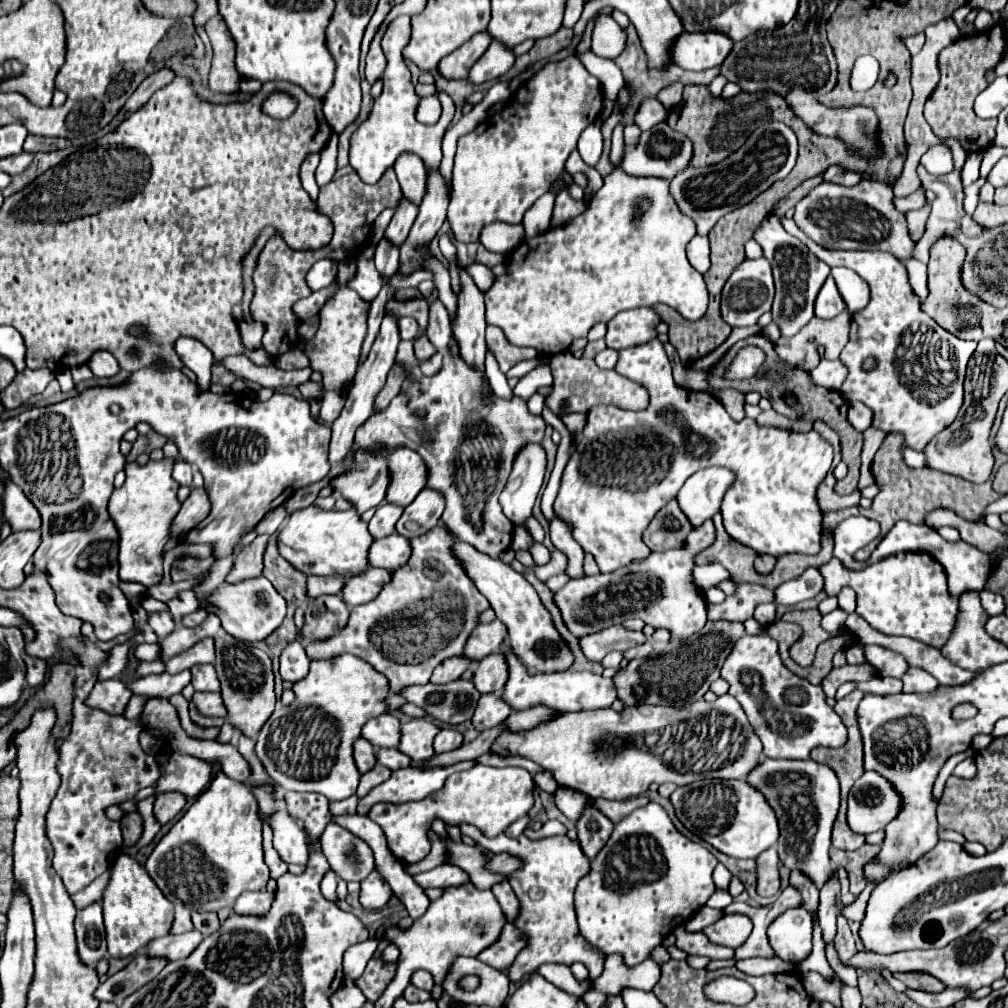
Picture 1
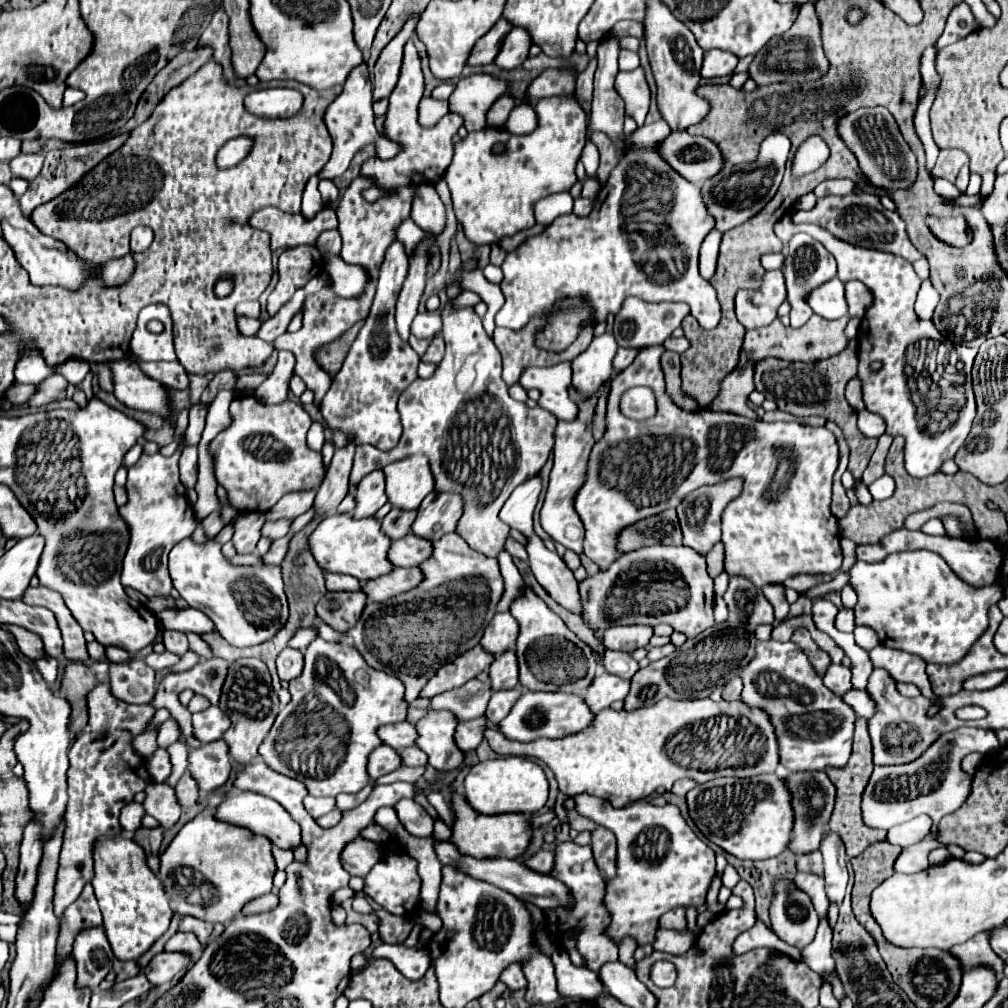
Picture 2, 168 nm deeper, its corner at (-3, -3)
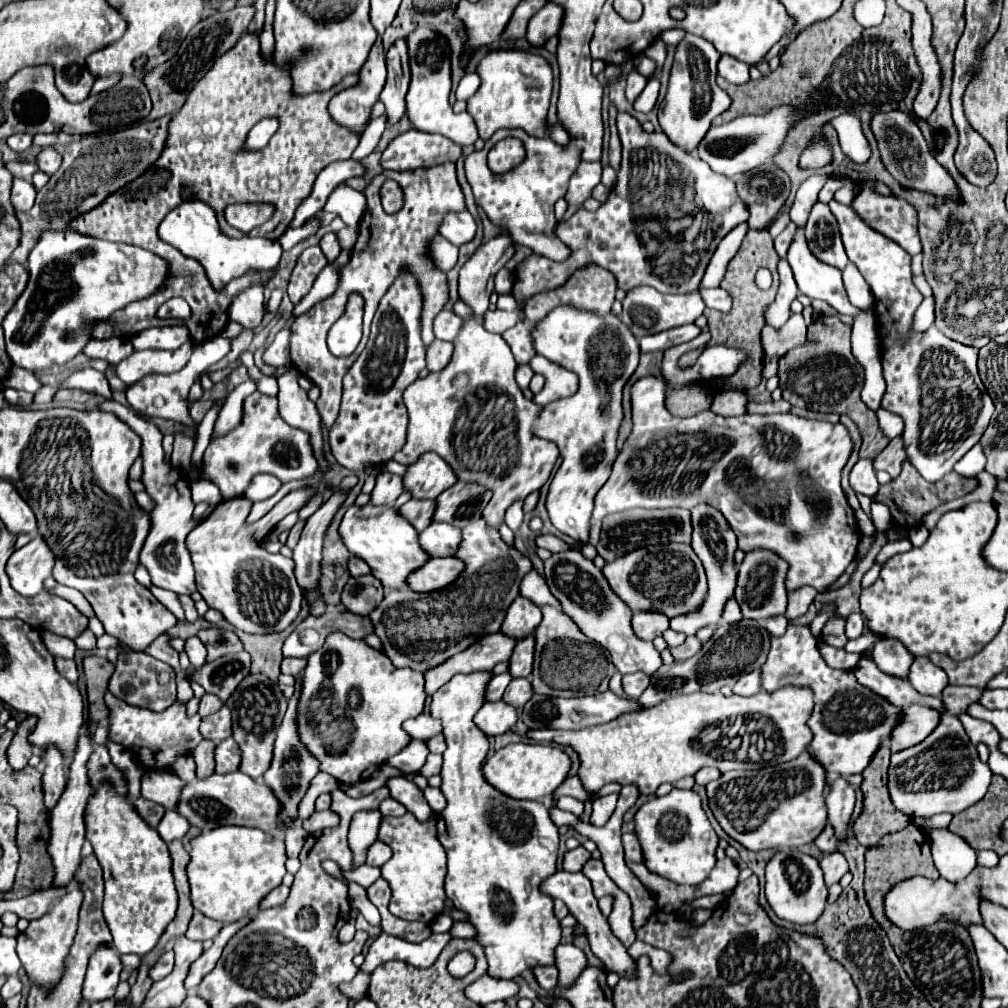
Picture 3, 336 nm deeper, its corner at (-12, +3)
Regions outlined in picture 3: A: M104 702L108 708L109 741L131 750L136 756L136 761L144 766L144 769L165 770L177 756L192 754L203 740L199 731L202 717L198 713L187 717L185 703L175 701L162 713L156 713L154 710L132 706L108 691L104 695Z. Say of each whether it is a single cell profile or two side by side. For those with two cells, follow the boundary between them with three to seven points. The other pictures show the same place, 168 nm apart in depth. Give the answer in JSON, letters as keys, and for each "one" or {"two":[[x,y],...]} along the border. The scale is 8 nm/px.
{"A":"one"}

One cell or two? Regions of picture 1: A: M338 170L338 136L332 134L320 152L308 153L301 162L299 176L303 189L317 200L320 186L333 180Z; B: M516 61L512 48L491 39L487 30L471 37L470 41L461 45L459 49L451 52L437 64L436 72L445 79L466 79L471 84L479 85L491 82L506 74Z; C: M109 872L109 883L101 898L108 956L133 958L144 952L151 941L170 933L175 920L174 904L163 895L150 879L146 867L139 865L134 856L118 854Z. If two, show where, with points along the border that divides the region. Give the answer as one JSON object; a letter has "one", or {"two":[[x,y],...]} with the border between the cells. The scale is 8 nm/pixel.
{"A":{"two":[[320,152],[319,162],[314,172],[315,179],[320,185]]},"B":{"two":[[492,40],[482,55],[470,67],[466,78]]},"C":"one"}

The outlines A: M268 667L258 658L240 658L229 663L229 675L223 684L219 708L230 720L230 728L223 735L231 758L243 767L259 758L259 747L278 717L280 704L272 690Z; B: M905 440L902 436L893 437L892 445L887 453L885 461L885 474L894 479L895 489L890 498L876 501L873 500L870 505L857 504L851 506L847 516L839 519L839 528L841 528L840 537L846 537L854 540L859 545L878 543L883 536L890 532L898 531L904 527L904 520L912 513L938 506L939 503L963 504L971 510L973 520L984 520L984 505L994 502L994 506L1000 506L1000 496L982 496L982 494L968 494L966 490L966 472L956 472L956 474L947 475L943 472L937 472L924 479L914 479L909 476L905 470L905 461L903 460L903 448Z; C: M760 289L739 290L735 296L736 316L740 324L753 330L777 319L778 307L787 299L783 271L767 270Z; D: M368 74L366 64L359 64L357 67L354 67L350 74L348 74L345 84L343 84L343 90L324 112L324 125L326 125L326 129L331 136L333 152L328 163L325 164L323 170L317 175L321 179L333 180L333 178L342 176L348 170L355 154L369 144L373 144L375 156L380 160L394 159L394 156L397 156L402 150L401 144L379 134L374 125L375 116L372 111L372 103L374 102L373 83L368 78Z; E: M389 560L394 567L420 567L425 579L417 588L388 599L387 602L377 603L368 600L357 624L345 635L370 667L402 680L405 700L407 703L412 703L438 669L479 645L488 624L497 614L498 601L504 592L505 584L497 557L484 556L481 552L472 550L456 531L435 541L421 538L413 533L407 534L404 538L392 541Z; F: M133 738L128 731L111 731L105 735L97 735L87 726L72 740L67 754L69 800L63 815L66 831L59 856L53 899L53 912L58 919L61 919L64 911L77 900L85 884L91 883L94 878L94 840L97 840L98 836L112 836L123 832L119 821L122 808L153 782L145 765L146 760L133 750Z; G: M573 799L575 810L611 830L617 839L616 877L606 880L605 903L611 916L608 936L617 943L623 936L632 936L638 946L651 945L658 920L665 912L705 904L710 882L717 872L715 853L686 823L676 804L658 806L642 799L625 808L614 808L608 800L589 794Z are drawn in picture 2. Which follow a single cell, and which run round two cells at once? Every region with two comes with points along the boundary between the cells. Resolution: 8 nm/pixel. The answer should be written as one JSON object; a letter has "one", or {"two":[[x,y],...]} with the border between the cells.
{"A":"one","B":"one","C":"one","D":"one","E":{"two":[[433,541],[432,553],[418,566]]},"F":"one","G":"one"}

